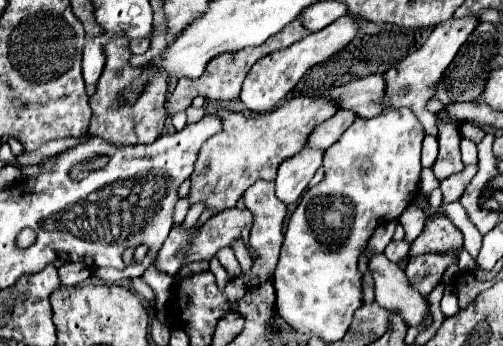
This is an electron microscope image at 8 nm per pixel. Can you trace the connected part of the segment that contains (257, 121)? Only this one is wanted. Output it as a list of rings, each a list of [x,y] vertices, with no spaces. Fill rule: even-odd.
[[[305,96],[287,100],[279,108],[255,116],[253,112],[233,112],[225,108],[207,106],[205,114],[215,112],[223,116],[223,132],[211,136],[199,150],[195,170],[191,174],[189,204],[203,202],[215,216],[227,208],[233,208],[243,192],[257,180],[275,180],[277,168],[283,160],[295,156],[315,126],[331,118],[339,108],[329,100],[311,100]]]

